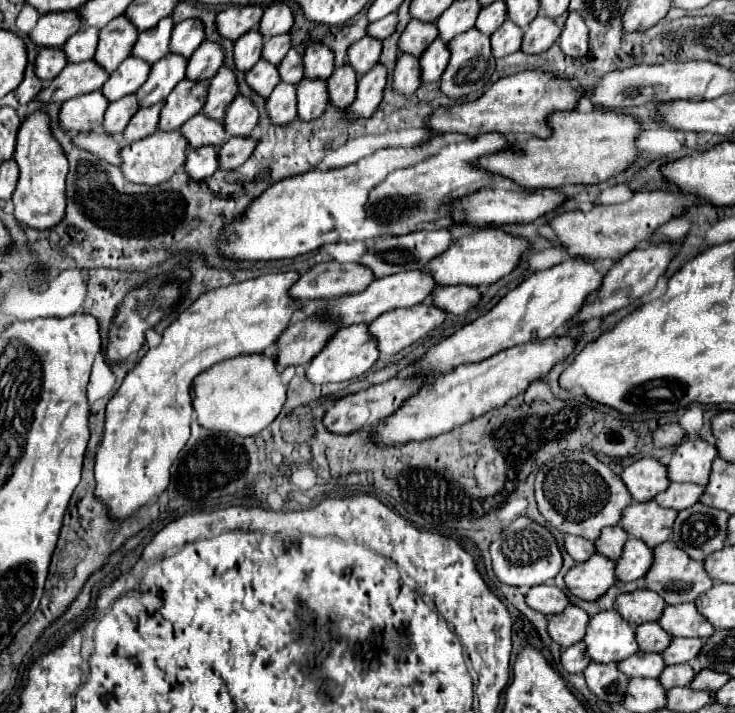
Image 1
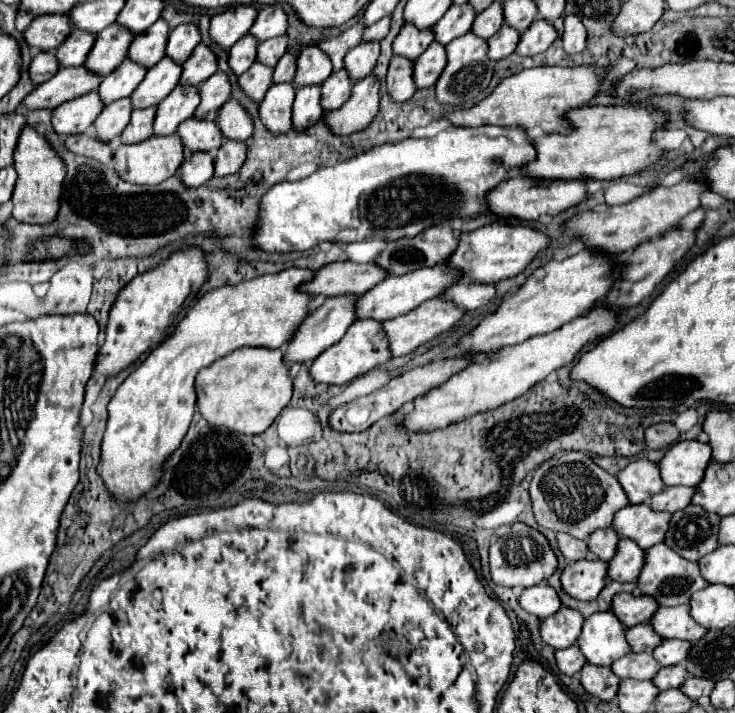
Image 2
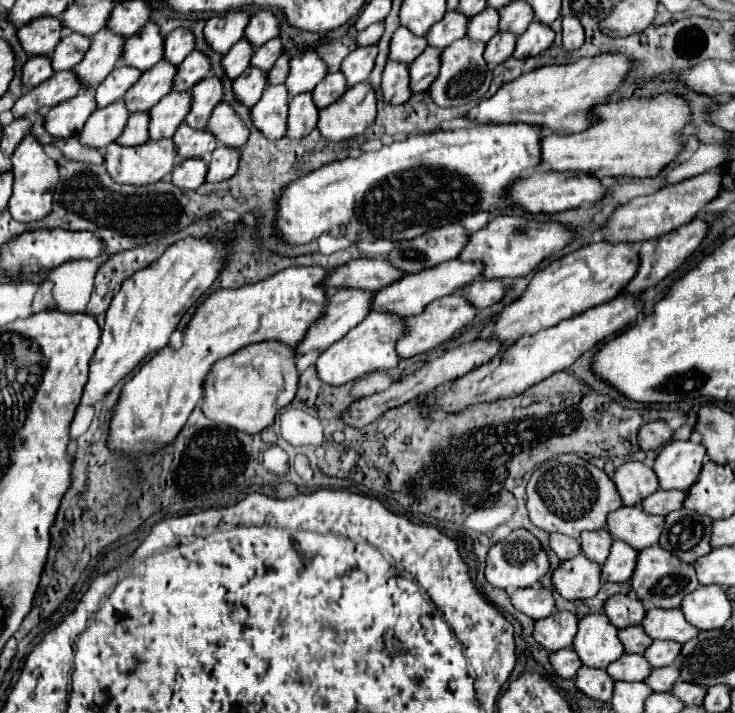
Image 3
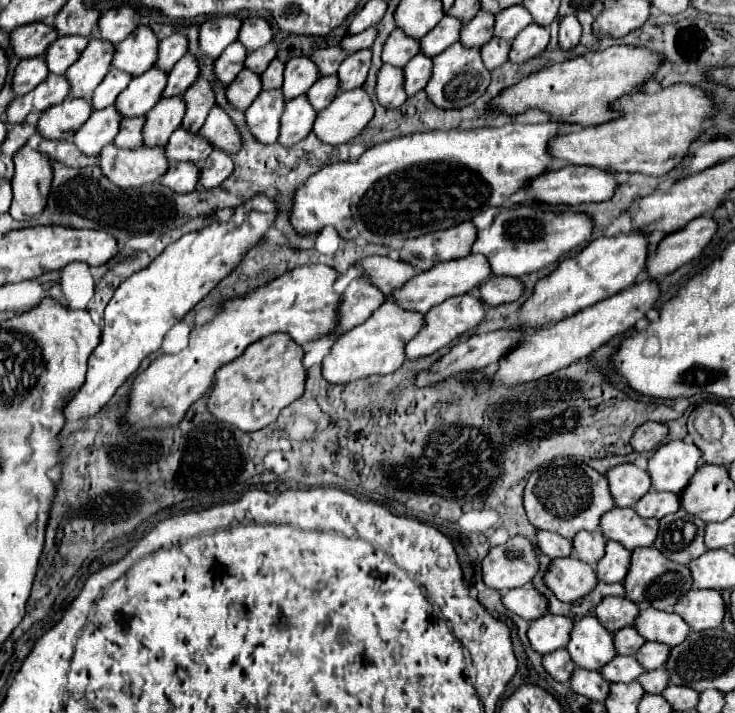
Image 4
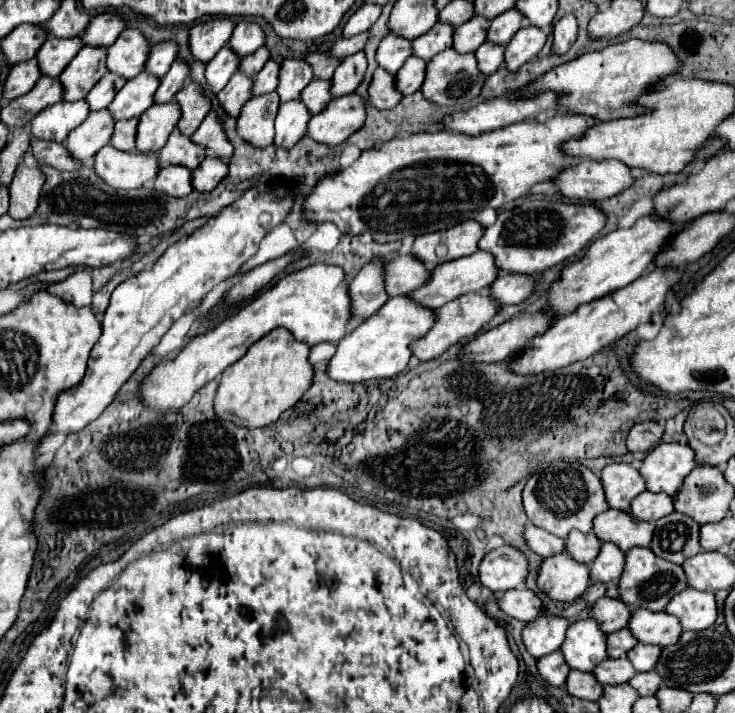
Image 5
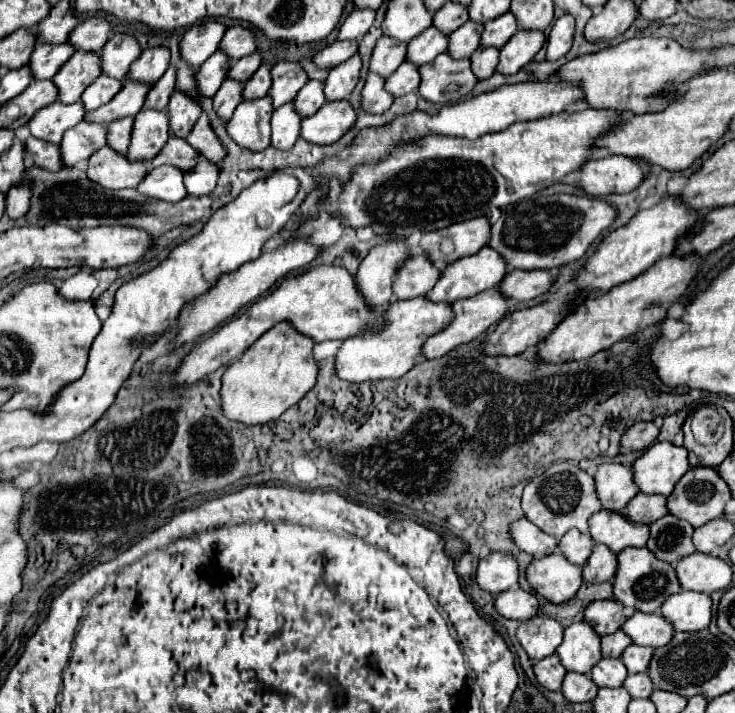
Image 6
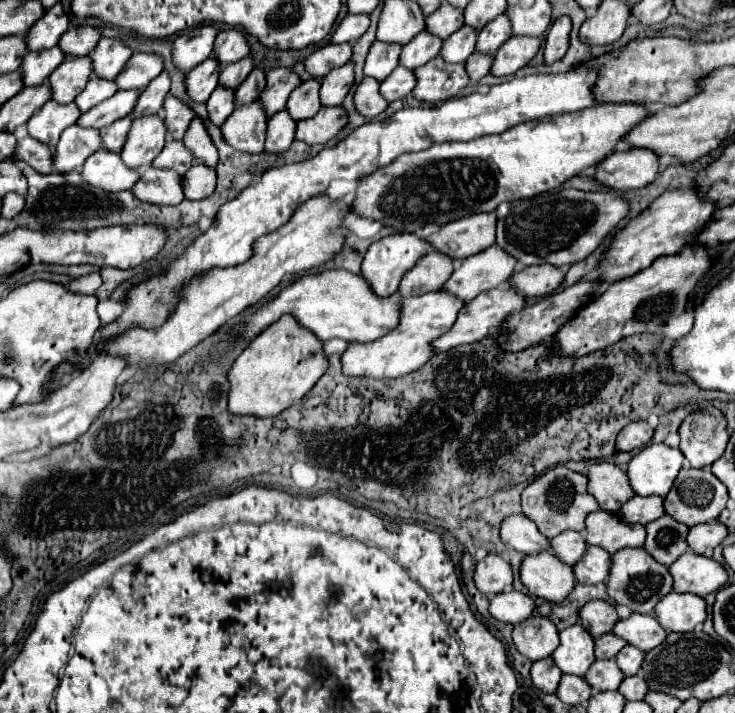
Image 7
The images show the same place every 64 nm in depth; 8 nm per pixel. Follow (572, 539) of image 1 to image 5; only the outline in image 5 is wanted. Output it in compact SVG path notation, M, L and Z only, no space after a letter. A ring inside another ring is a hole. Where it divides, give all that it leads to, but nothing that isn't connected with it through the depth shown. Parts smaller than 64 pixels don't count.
M526 524L522 536L524 536L528 548L532 552L536 552L540 558L548 558L548 556L564 552L564 540L562 538L558 538L546 530L540 530L534 524Z

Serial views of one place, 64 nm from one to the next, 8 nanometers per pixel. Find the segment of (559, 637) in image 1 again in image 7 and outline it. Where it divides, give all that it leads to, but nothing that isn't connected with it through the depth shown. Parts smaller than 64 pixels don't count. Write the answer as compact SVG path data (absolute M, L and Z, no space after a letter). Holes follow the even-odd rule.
M530 616L524 622L516 624L512 640L516 650L530 660L548 658L560 642L556 626L544 616Z

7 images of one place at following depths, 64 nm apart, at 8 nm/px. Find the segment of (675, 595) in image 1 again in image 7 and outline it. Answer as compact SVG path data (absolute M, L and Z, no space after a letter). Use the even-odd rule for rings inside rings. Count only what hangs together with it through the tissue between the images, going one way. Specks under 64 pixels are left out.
M622 548L612 556L606 592L614 604L624 604L638 614L652 614L652 608L658 604L658 600L672 592L672 576L668 568L652 560L644 548Z

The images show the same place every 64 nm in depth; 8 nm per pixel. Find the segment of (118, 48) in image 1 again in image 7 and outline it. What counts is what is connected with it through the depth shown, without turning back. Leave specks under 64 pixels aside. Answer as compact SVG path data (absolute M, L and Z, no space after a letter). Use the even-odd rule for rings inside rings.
M78 56L76 60L64 60L48 76L52 100L56 100L58 104L72 102L84 90L90 76L92 76L92 62L86 56Z

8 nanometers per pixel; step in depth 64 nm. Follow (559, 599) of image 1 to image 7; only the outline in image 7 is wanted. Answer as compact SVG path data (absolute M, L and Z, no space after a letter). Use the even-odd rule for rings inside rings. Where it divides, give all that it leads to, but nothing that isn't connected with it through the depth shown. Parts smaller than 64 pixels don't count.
M506 590L496 594L490 600L488 612L492 618L504 624L518 624L518 622L524 622L534 612L534 600L524 592Z

